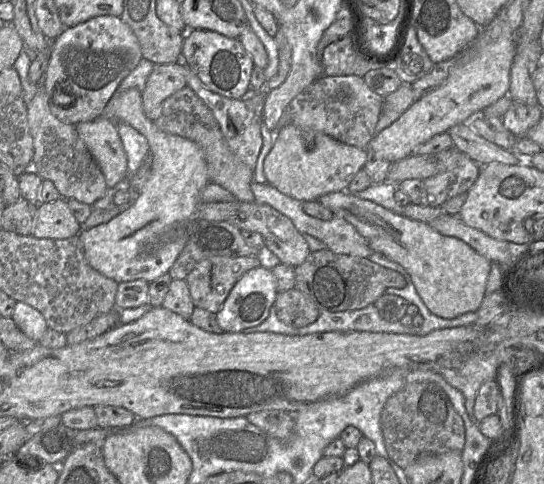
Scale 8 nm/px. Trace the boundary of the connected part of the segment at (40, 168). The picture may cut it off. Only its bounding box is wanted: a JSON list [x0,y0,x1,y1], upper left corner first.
[27,75,108,205]

